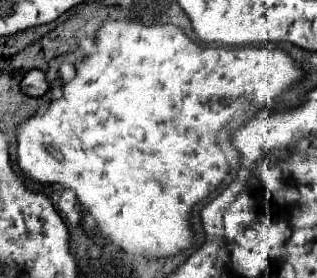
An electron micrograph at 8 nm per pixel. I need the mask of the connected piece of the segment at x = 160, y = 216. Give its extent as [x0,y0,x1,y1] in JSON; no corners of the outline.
[17,20,301,258]

